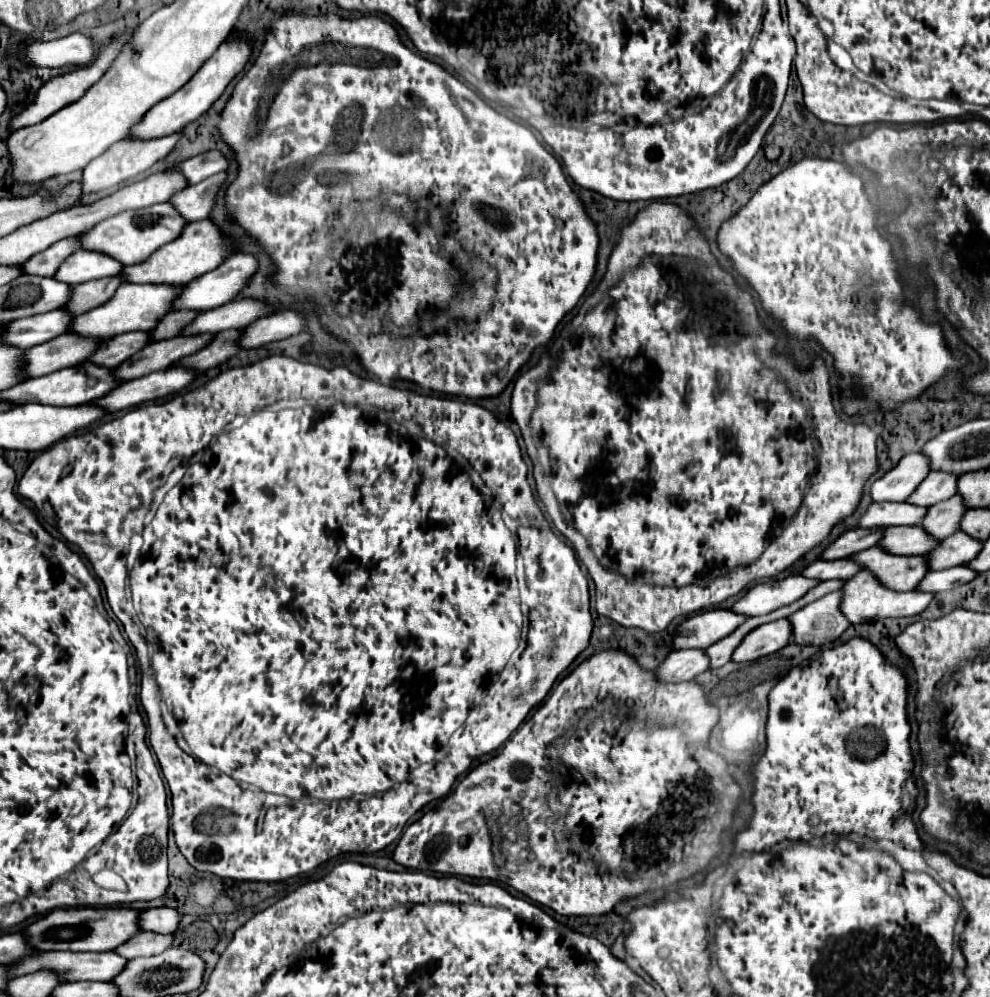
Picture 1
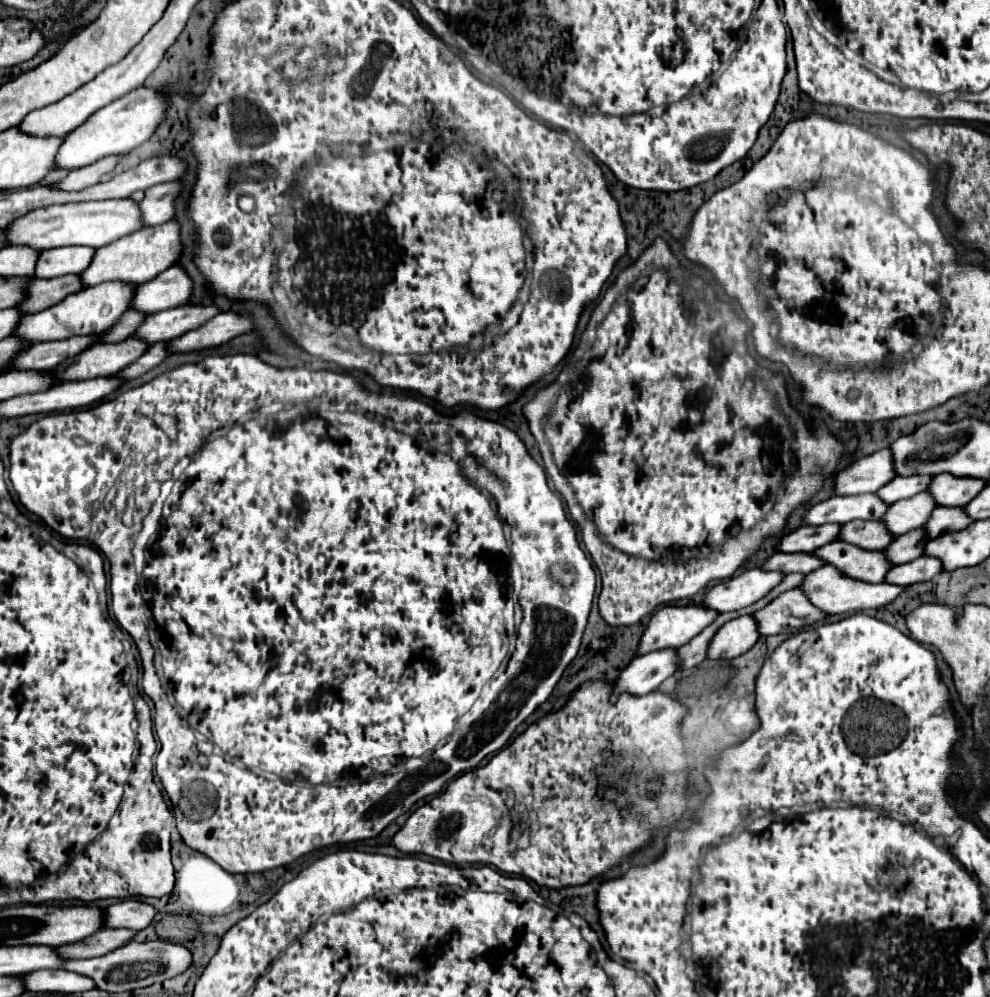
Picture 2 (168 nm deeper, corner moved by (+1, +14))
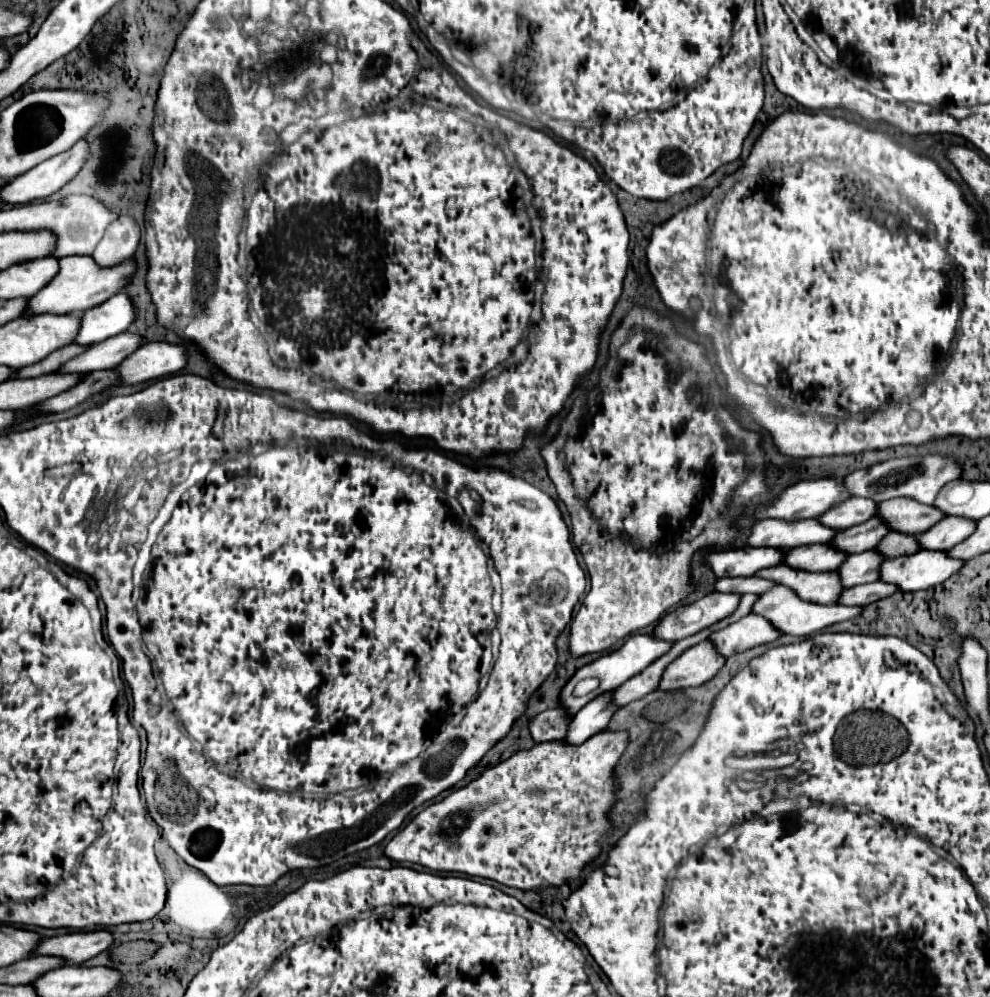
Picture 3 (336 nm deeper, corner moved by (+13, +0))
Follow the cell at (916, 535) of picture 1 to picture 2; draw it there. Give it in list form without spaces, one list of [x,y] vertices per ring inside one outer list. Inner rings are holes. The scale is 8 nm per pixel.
[[[850,521],[842,525],[838,539],[858,545],[862,549],[884,551],[886,545],[894,541],[894,535],[886,533],[886,525],[882,525],[882,521]]]

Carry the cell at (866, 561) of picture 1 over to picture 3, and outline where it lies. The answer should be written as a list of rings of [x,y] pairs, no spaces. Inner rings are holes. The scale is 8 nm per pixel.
[[[778,565],[778,567],[768,567],[766,571],[758,571],[756,575],[760,579],[770,579],[776,585],[790,587],[794,593],[798,593],[800,599],[806,599],[808,603],[832,605],[838,601],[842,593],[842,585],[838,581],[836,571],[806,573],[790,569],[786,565]]]

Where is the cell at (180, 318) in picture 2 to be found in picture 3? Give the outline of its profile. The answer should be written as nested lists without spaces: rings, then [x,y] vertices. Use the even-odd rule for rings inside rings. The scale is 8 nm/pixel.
[[[122,333],[114,339],[106,339],[102,343],[96,343],[88,347],[84,353],[76,355],[74,359],[66,361],[56,373],[90,373],[96,369],[110,369],[122,363],[124,357],[128,357],[132,351],[136,351],[144,343],[144,337]]]

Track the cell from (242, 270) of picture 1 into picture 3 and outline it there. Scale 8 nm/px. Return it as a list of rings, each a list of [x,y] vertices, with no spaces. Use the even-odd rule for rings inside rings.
[[[126,293],[112,295],[110,299],[106,299],[106,303],[100,303],[98,307],[92,307],[90,311],[82,313],[80,329],[74,337],[74,343],[84,347],[96,345],[108,337],[124,333],[132,321],[134,307],[130,297]]]

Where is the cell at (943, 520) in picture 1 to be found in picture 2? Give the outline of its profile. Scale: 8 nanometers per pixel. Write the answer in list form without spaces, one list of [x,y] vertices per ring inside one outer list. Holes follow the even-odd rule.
[[[926,491],[926,493],[918,493],[910,499],[902,499],[890,505],[882,521],[892,535],[898,535],[898,533],[906,533],[910,529],[918,529],[926,525],[934,509],[936,509],[936,501],[932,493]]]

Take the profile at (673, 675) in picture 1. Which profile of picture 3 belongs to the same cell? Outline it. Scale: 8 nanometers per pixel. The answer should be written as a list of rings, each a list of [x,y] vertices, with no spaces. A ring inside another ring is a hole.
[[[604,693],[592,699],[588,705],[584,705],[582,711],[578,711],[578,715],[574,715],[574,719],[570,721],[564,741],[570,745],[578,745],[590,739],[590,735],[596,735],[598,731],[602,731],[608,725],[614,711],[618,709],[610,703],[610,699],[612,699],[612,693]]]

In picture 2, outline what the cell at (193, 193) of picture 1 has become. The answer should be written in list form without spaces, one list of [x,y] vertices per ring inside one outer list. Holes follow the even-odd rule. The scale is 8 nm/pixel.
[[[182,181],[160,183],[146,189],[146,197],[140,203],[142,219],[146,227],[154,227],[170,221],[176,215],[176,199],[182,193]]]

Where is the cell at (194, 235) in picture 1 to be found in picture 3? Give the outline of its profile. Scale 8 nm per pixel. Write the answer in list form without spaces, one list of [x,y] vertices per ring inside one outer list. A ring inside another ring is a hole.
[[[72,255],[72,257],[62,257],[60,259],[60,269],[54,279],[38,291],[38,295],[30,297],[26,303],[26,317],[32,315],[42,315],[42,313],[54,313],[54,315],[76,315],[80,311],[86,311],[90,307],[96,307],[98,303],[104,303],[108,297],[118,293],[122,287],[126,287],[132,279],[134,273],[134,261],[128,259],[118,267],[112,269],[100,269],[92,257],[84,255]]]

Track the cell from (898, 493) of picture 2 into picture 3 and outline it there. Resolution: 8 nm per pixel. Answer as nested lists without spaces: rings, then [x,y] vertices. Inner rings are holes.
[[[850,497],[846,503],[838,503],[838,507],[830,507],[826,515],[820,515],[818,521],[826,523],[826,527],[852,527],[856,523],[862,523],[876,513],[876,503],[872,499],[862,499],[862,497]]]

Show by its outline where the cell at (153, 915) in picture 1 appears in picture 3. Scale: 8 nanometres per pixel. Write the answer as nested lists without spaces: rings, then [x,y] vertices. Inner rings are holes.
[[[106,929],[98,931],[74,931],[64,933],[56,937],[40,939],[38,947],[34,949],[34,955],[46,955],[46,957],[58,957],[64,959],[66,965],[82,965],[84,961],[96,957],[102,951],[108,951],[112,947],[112,935]]]

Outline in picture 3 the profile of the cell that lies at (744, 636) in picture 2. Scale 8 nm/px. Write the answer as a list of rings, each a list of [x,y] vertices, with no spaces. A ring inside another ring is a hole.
[[[702,641],[696,647],[686,649],[670,667],[666,667],[666,675],[662,675],[662,683],[658,683],[660,691],[696,687],[712,679],[716,671],[724,665],[724,657],[716,653],[712,643]]]

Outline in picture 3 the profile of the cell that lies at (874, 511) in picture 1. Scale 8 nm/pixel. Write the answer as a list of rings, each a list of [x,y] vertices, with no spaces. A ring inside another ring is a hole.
[[[766,519],[756,521],[752,533],[746,541],[748,547],[798,547],[798,545],[812,545],[812,543],[828,543],[838,531],[820,525],[816,519],[800,519],[800,521],[780,521],[780,519]]]

